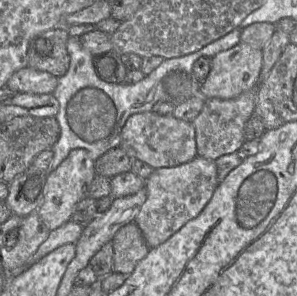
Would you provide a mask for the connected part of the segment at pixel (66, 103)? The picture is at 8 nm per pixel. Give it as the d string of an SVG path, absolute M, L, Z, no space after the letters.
M235 28L196 52L164 59L156 69L135 84L109 83L101 79L94 68L94 56L83 48L79 37L69 36L69 69L63 76L58 77L57 87L53 92L59 102L59 110L55 117L60 126L60 136L52 147L53 158L46 170L47 173L54 171L73 149L87 150L91 159L95 161L108 150L120 146L121 131L131 115L152 111L157 102L171 103L176 107L194 96L201 95L201 83L193 74L195 61L203 56L213 58L219 52L234 47L240 43L241 31L241 28Z

